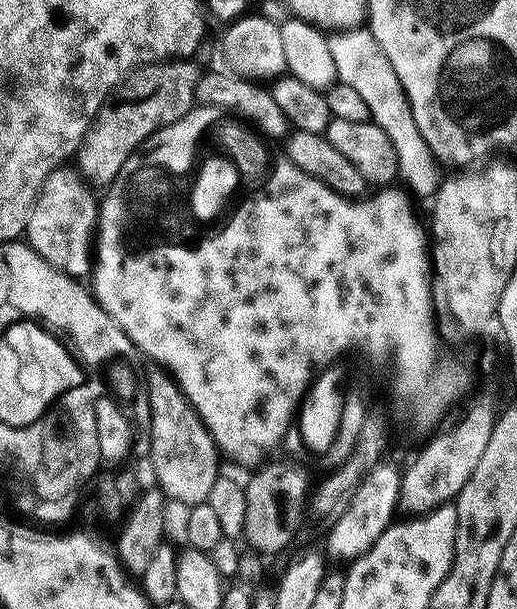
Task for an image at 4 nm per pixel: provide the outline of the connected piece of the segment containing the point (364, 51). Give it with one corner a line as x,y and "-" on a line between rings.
357,27
348,30
336,38
333,37
330,51
333,56
333,63
337,66
337,79
349,84
349,87
356,88
361,99
367,100
371,87
375,87
375,83
387,83
387,81
395,81
397,91
401,97
395,97
395,117
387,117
387,121
383,121
383,117
379,117
374,122
377,125
387,125
385,135
391,133
389,139
393,142
393,151
397,151
397,163
399,164
399,177
402,184
416,198
427,197
434,198
435,193
439,190
441,184
440,166
437,164
434,155
429,151
429,147
425,143
425,139
421,139
421,131
417,131
417,123
413,119
413,115
407,117
407,111
411,108
411,104
403,101
407,98
404,89
401,87
400,80
397,79
396,73
392,69
392,65
384,57
384,53
380,51
379,45
372,36
370,30
365,27

